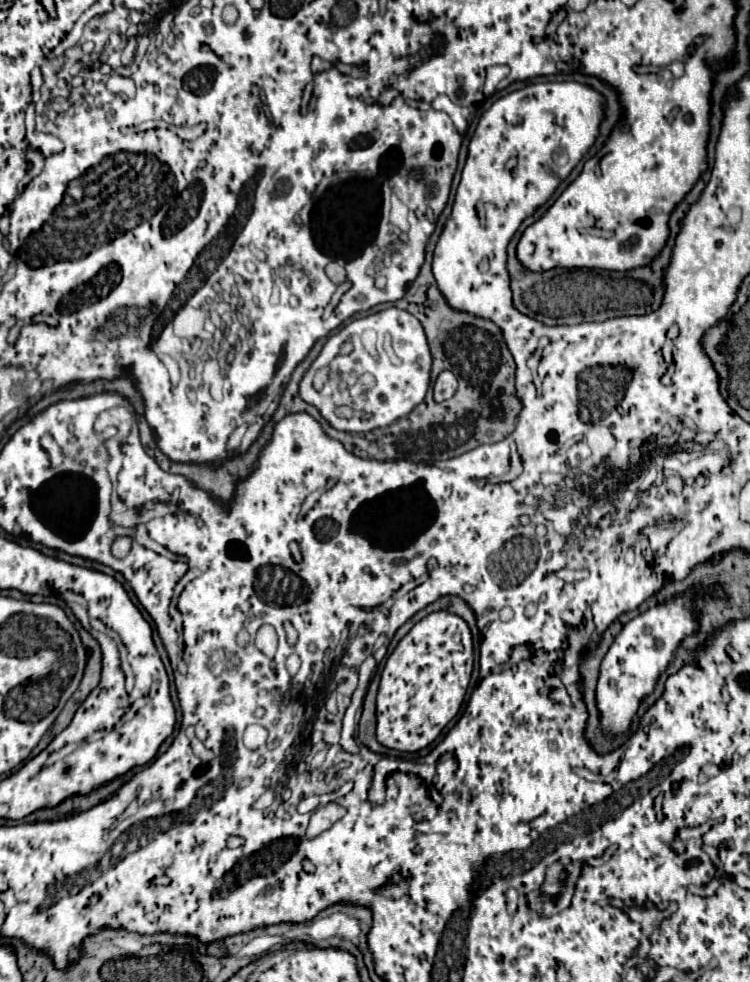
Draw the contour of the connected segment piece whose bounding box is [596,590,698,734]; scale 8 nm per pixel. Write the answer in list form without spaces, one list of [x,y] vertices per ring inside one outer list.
[[[694,590],[674,598],[668,604],[660,604],[656,608],[646,610],[644,614],[630,620],[616,636],[614,644],[610,646],[610,650],[602,660],[596,688],[598,710],[602,714],[604,732],[622,734],[630,728],[630,718],[636,714],[640,700],[654,690],[656,678],[670,664],[672,652],[676,650],[680,640],[696,630],[698,622],[694,618],[692,596]]]

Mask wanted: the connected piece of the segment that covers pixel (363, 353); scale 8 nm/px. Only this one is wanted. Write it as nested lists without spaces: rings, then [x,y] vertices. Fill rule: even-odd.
[[[392,306],[369,316],[353,319],[337,333],[330,335],[300,382],[300,396],[306,402],[314,404],[334,428],[344,432],[370,432],[374,428],[388,426],[395,420],[406,417],[424,400],[430,388],[430,366],[430,348],[422,324],[410,312]],[[328,342],[334,342],[334,346],[328,346]],[[388,342],[394,356],[388,354]],[[344,344],[350,344],[352,352],[340,356],[340,347],[344,348]],[[324,364],[330,366],[330,380],[326,382],[322,392],[316,392],[312,386],[312,378],[316,370]],[[364,372],[374,374],[376,386],[364,396],[350,398],[348,388],[354,385]],[[336,374],[342,374],[342,378],[336,378]],[[338,408],[364,412],[364,422],[360,422],[360,414],[350,412],[350,416],[346,416],[340,414]]]

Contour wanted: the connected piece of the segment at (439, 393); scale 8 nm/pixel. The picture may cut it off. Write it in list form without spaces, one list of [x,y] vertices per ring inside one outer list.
[[[444,370],[444,372],[438,376],[436,384],[434,384],[434,400],[436,400],[436,402],[444,402],[444,400],[452,398],[452,396],[454,396],[454,390],[456,390],[457,387],[457,377],[454,376],[452,372]]]

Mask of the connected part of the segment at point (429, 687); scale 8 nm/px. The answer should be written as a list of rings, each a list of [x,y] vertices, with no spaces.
[[[432,612],[420,620],[388,656],[376,696],[376,734],[386,748],[418,752],[430,746],[458,714],[474,664],[468,624],[450,612]]]

